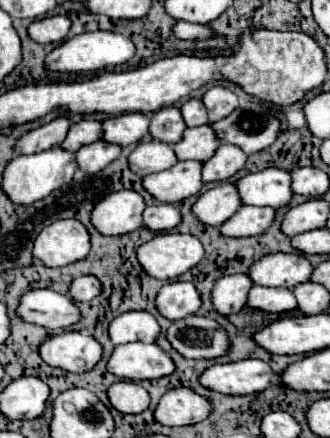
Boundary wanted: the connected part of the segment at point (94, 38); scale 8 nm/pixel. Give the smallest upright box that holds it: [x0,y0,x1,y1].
[45,32,135,72]

